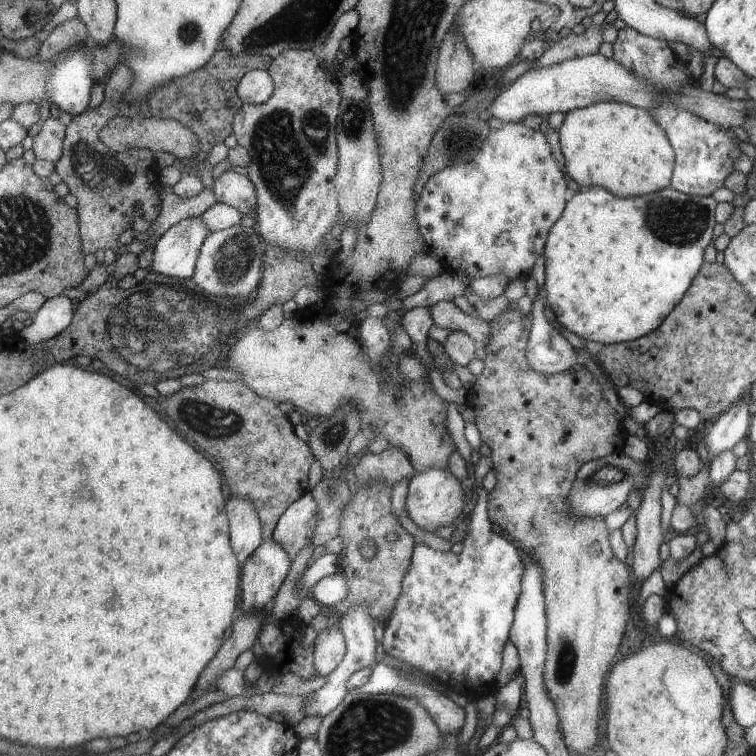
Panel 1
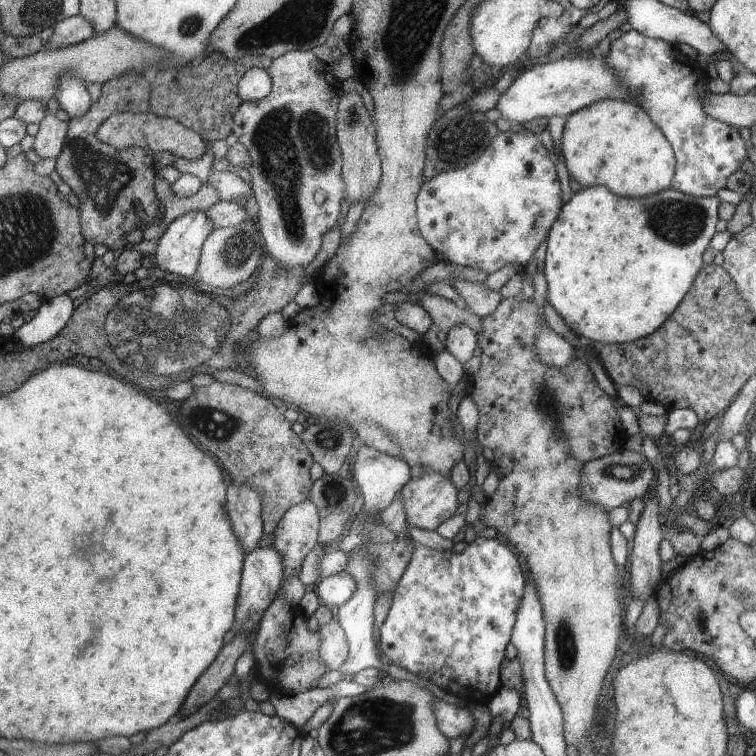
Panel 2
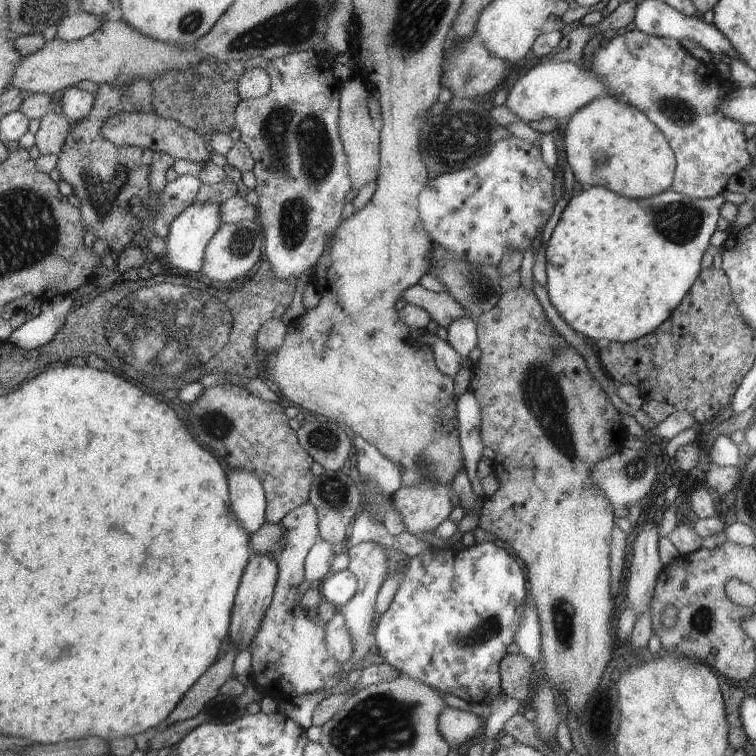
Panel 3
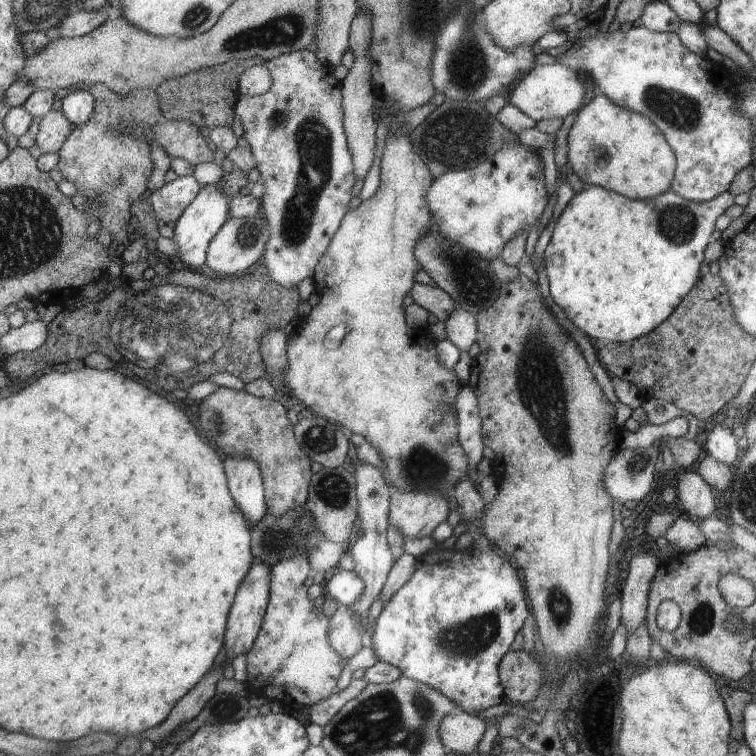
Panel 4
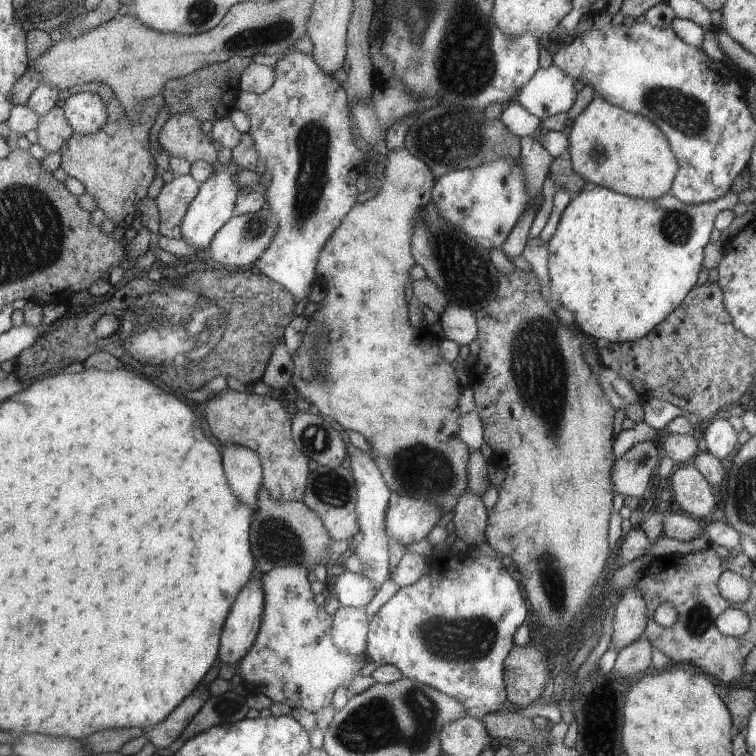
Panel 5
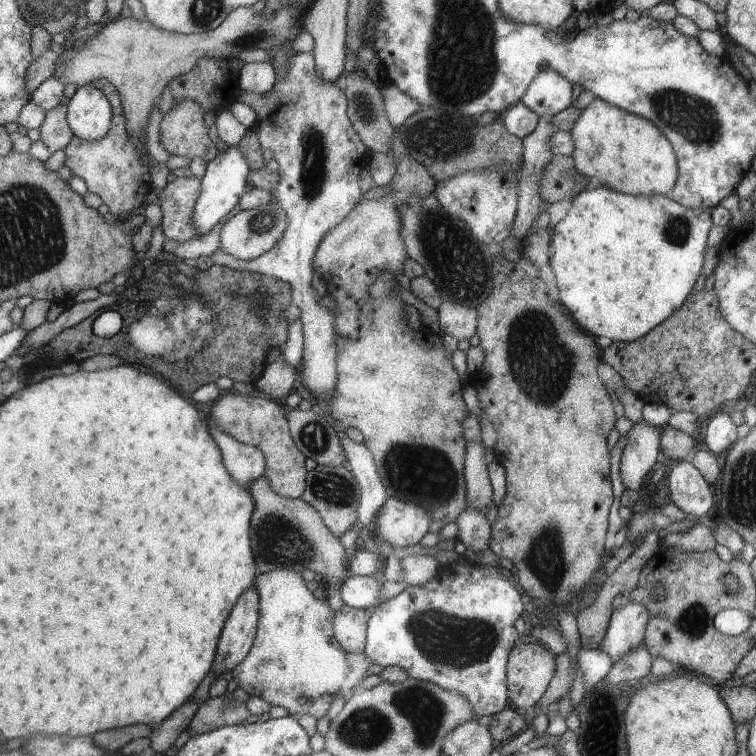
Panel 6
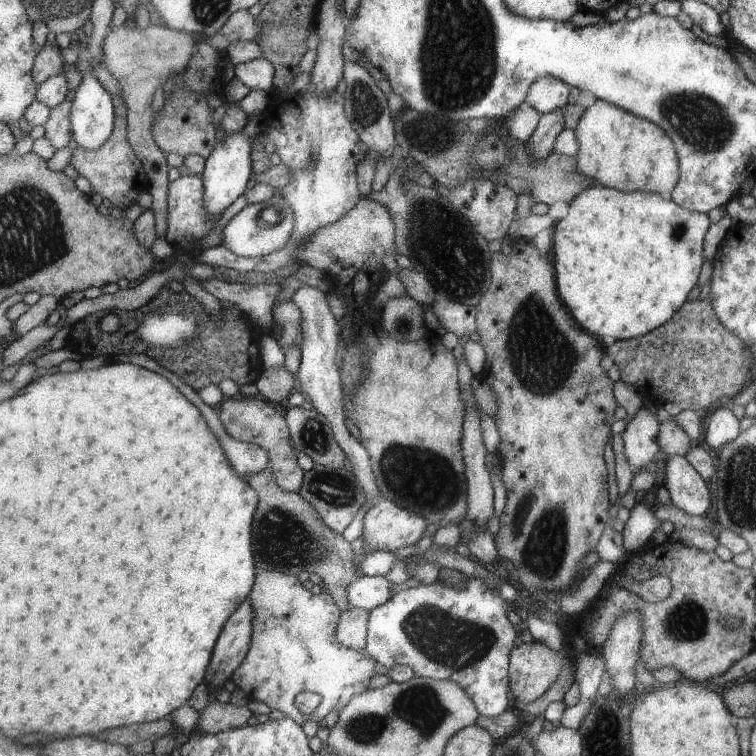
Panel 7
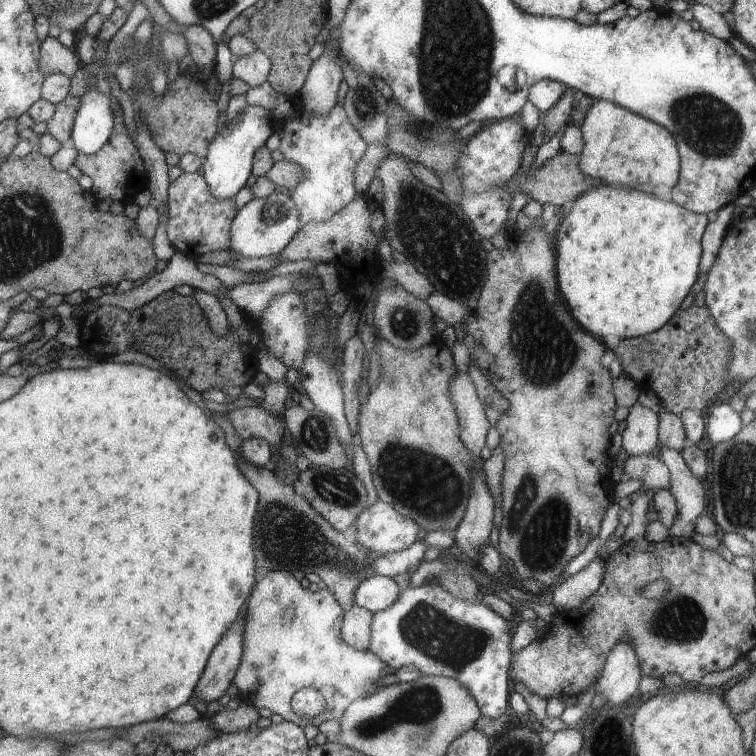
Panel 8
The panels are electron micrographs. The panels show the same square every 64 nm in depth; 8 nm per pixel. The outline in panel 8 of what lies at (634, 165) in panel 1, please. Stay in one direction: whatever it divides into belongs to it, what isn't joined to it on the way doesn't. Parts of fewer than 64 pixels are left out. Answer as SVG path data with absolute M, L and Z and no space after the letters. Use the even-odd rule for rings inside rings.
M598 99L588 110L586 120L581 124L582 138L584 138L584 150L580 153L580 170L592 178L604 180L606 185L627 187L632 189L644 189L648 186L667 186L674 188L682 174L682 156L679 152L679 144L672 134L658 126L656 122L624 108L623 105L612 101Z

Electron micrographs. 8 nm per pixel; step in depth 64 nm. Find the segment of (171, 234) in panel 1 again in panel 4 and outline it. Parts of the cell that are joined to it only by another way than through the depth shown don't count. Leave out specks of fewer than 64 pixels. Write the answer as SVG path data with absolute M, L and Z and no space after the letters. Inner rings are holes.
M219 182L202 186L196 198L188 204L182 216L176 220L174 226L174 244L176 244L176 257L171 258L171 264L175 267L190 266L190 268L200 268L207 260L207 250L211 240L215 238L224 223L231 219L231 200Z

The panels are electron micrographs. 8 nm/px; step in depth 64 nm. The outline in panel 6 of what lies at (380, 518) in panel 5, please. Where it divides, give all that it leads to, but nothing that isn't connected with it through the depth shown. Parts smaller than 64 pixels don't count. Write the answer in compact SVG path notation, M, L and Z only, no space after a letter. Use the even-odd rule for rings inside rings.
M340 434L340 444L347 456L347 466L353 472L360 488L360 504L356 509L358 526L368 528L372 533L376 528L376 512L389 497L380 480L372 453L350 436Z

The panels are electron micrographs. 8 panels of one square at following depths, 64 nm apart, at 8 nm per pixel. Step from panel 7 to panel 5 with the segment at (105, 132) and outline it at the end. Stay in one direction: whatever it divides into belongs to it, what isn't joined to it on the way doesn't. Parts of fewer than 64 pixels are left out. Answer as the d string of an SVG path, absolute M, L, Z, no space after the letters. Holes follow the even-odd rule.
M82 91L72 95L65 104L70 124L80 134L96 134L104 130L108 114L105 103L98 94Z

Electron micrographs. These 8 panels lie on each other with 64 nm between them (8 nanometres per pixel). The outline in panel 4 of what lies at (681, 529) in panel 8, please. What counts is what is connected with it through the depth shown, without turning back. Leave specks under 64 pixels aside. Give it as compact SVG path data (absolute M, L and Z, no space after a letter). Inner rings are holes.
M686 470L678 478L676 489L678 498L692 516L698 516L700 520L703 520L714 512L712 487L698 475L698 472Z

